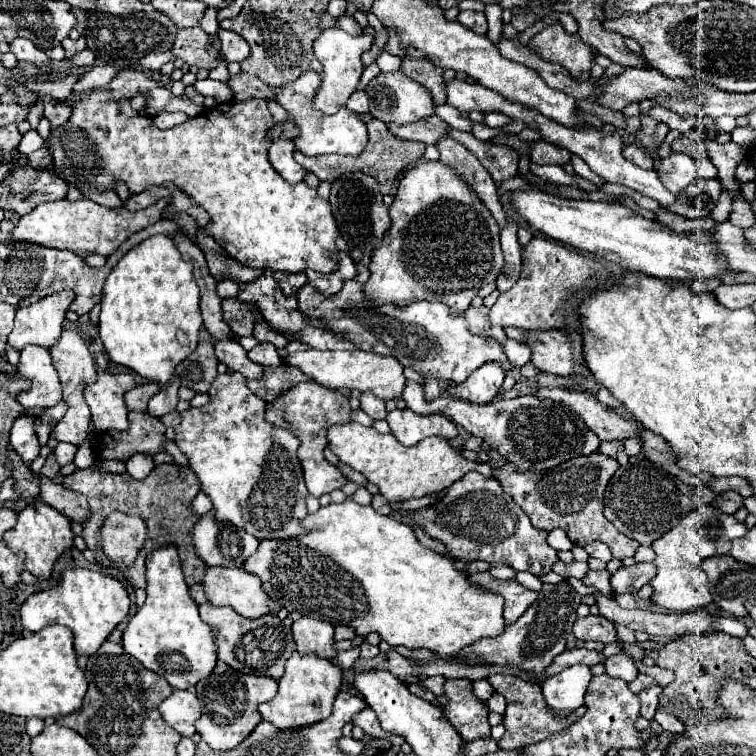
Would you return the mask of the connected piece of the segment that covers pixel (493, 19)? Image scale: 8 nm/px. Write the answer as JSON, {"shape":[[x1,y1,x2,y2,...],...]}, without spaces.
{"shape":[[488,3,486,9,486,19,488,19,488,37,490,41,498,41,500,33,502,33,502,7,496,5,496,3]]}

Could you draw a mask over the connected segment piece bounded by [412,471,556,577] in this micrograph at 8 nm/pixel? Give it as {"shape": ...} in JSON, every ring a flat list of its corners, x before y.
{"shape":[[468,471,462,479,448,487,446,497,438,507,424,507,414,511,416,523,434,539,442,541,460,561,488,561,504,563,514,571,530,571,540,577,552,571,556,551,546,545,546,533,532,527,524,511,512,501,496,479,488,479,476,471]]}

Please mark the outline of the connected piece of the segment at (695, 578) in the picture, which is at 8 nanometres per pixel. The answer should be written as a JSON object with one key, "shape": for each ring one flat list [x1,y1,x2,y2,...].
{"shape":[[700,505,698,509,690,511,674,529,670,529,664,537,656,539,652,543,652,549,656,553,654,565,656,565,656,575,650,581,654,593,652,601,664,609,670,611,696,611,712,601,710,591,708,591,708,581,706,573,698,567,698,563,706,557,714,555,726,555,730,551,730,545,734,539,746,535,746,525,738,523,734,515,722,513,714,505]]}

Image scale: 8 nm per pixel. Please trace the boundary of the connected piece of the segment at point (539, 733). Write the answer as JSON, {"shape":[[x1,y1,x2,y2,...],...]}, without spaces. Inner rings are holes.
{"shape":[[494,673,494,675,490,675,488,683,494,687,496,693,504,695,506,701,508,701,508,707,506,707,506,713,504,713,506,735,498,741,498,745,502,749,520,749,524,745,542,741,548,735,558,733,558,731,562,731,564,727,568,727,568,725,572,725,576,721,574,717,566,717,566,719,554,717,550,713,548,705,546,705,546,701,544,701,544,695,542,695,542,689,540,689,538,683,528,683,528,681,520,679,520,677,506,675,506,673]]}

